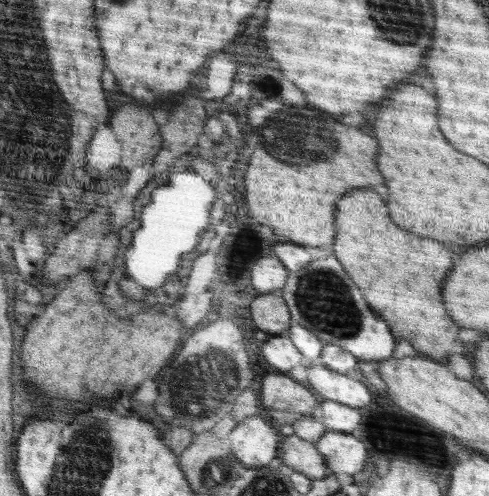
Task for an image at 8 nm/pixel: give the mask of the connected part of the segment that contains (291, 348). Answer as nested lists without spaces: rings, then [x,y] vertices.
[[[280,334],[278,338],[272,338],[262,344],[262,354],[266,362],[282,372],[288,372],[296,366],[306,364],[303,353],[294,345],[286,334]]]

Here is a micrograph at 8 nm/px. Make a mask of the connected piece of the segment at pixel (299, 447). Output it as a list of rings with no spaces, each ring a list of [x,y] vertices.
[[[295,434],[284,437],[282,458],[279,463],[293,468],[312,480],[323,480],[330,474],[327,460],[319,453],[315,443],[298,438]]]

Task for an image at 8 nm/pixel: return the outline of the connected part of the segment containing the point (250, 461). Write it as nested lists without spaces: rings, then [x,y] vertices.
[[[262,414],[250,416],[244,419],[229,432],[226,439],[230,442],[231,453],[238,458],[238,461],[248,469],[258,469],[270,464],[270,460],[276,456],[278,450],[278,442],[280,442],[280,434],[270,428],[264,420]]]

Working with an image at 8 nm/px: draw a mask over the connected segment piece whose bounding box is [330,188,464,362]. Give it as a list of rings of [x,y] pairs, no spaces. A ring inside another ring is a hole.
[[[352,190],[344,202],[340,202],[340,238],[336,238],[336,246],[331,246],[336,258],[344,262],[344,270],[356,278],[356,284],[364,290],[364,298],[372,302],[372,310],[380,314],[392,330],[396,330],[396,338],[408,340],[415,350],[434,358],[434,360],[446,360],[450,354],[462,354],[464,346],[458,340],[458,326],[452,322],[452,318],[444,310],[444,302],[440,300],[442,280],[452,268],[452,254],[442,242],[420,238],[416,234],[410,234],[402,228],[398,228],[390,216],[388,208],[384,206],[382,198],[374,190]]]

